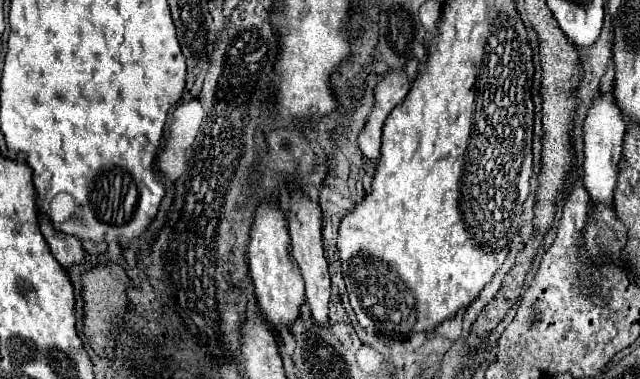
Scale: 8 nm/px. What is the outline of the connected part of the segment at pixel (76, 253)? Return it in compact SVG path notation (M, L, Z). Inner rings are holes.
M40 213L40 229L42 229L42 235L44 239L48 241L54 257L68 269L80 261L86 259L86 251L82 249L80 241L74 239L74 237L68 237L60 231L54 231L54 227L50 225L48 217L44 213Z

